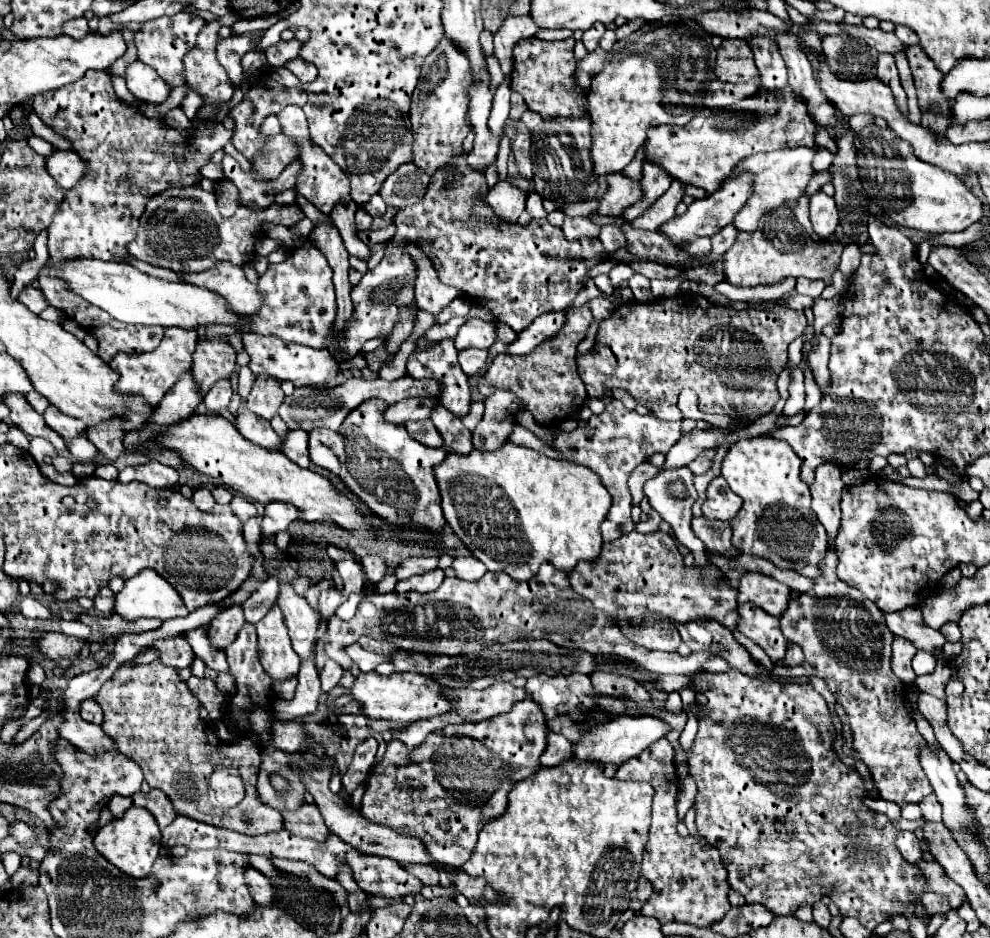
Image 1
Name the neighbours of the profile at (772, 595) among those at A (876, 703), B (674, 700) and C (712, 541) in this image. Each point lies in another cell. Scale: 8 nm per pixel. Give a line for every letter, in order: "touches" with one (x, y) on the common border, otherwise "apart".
A: touches (785, 610)
B: apart
C: apart

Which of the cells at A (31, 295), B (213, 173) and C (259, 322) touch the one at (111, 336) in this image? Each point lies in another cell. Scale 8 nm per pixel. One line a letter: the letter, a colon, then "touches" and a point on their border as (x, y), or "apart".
A: touches (44, 296)
B: apart
C: apart

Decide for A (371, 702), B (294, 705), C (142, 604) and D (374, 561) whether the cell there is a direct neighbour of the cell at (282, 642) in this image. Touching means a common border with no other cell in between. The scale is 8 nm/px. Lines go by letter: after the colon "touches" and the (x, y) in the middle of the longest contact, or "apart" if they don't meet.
A: apart
B: touches (298, 668)
C: apart
D: apart

